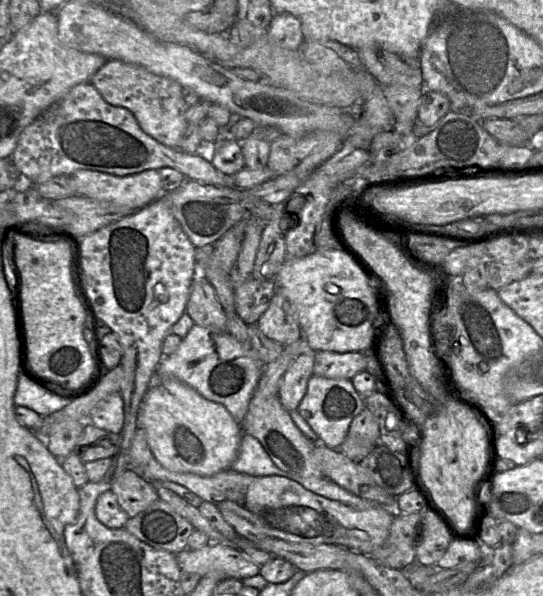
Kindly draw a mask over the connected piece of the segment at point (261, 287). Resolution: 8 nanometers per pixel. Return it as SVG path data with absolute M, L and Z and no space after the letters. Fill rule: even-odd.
M250 277L234 289L236 314L246 325L257 323L269 307L275 291L275 279L256 280Z

